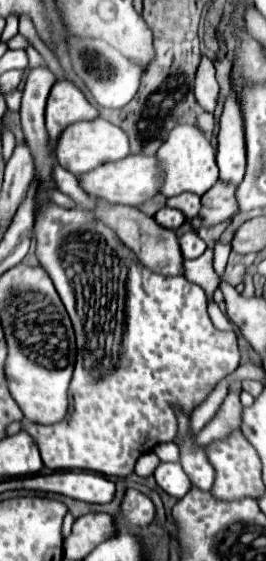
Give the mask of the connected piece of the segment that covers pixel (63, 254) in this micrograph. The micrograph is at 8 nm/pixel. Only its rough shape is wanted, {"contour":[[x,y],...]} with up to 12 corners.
{"contour":[[33,68],[19,114],[39,264],[73,322],[49,470],[113,478],[239,366],[201,286],[149,272],[93,212],[49,200]]}

